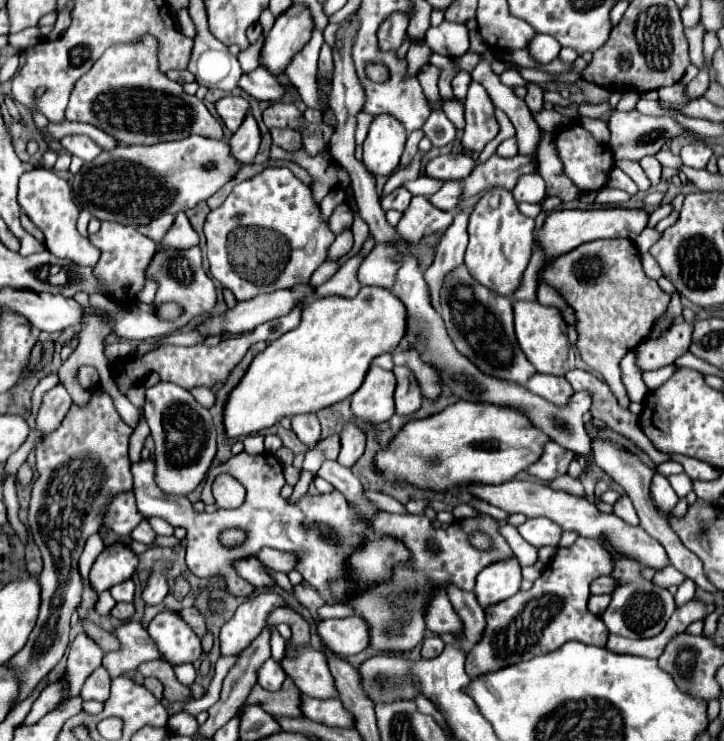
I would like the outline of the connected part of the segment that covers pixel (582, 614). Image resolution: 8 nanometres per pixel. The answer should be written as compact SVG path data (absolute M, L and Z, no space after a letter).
M577 538L573 546L559 548L557 556L547 564L541 578L527 592L517 592L515 596L489 606L485 610L487 630L481 644L475 644L467 654L465 672L469 678L493 672L505 664L515 664L519 660L529 660L533 656L557 650L567 640L579 640L583 644L605 646L609 630L605 624L589 612L587 600L591 596L589 584L599 576L609 576L613 572L613 558L603 548L597 548L593 540Z

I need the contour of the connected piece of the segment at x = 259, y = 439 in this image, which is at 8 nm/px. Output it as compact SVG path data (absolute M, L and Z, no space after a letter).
M253 434L253 436L247 436L243 440L245 444L245 452L251 454L251 456L257 456L257 454L263 454L263 434Z

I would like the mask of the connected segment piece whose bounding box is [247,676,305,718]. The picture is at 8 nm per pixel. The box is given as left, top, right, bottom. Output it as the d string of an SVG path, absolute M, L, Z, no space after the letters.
M287 676L281 692L265 692L257 684L253 686L247 704L259 704L263 710L267 710L273 716L287 716L287 718L305 718L301 712L301 690L295 686L295 682Z

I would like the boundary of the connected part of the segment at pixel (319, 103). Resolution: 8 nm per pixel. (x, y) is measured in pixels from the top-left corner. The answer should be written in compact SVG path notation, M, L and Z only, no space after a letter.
M314 29L307 45L289 62L284 74L298 91L307 108L324 110L323 94L317 82L317 60L323 46L323 31Z

